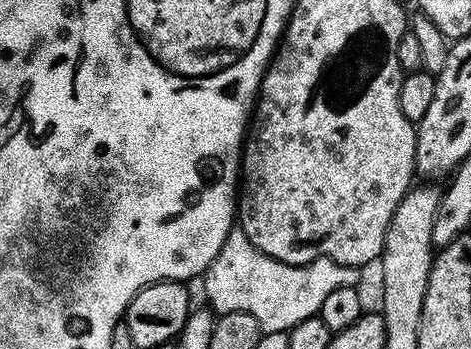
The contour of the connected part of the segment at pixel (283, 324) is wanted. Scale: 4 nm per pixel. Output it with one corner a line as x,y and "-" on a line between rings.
232,229
225,237
225,245
207,268
202,282
212,312
253,313
264,332
290,332
301,321
316,318
325,297
329,297
333,289
359,287
359,275
360,268
341,265
332,259
314,259
300,267
282,263
261,253
251,244
249,237
245,237
243,231

